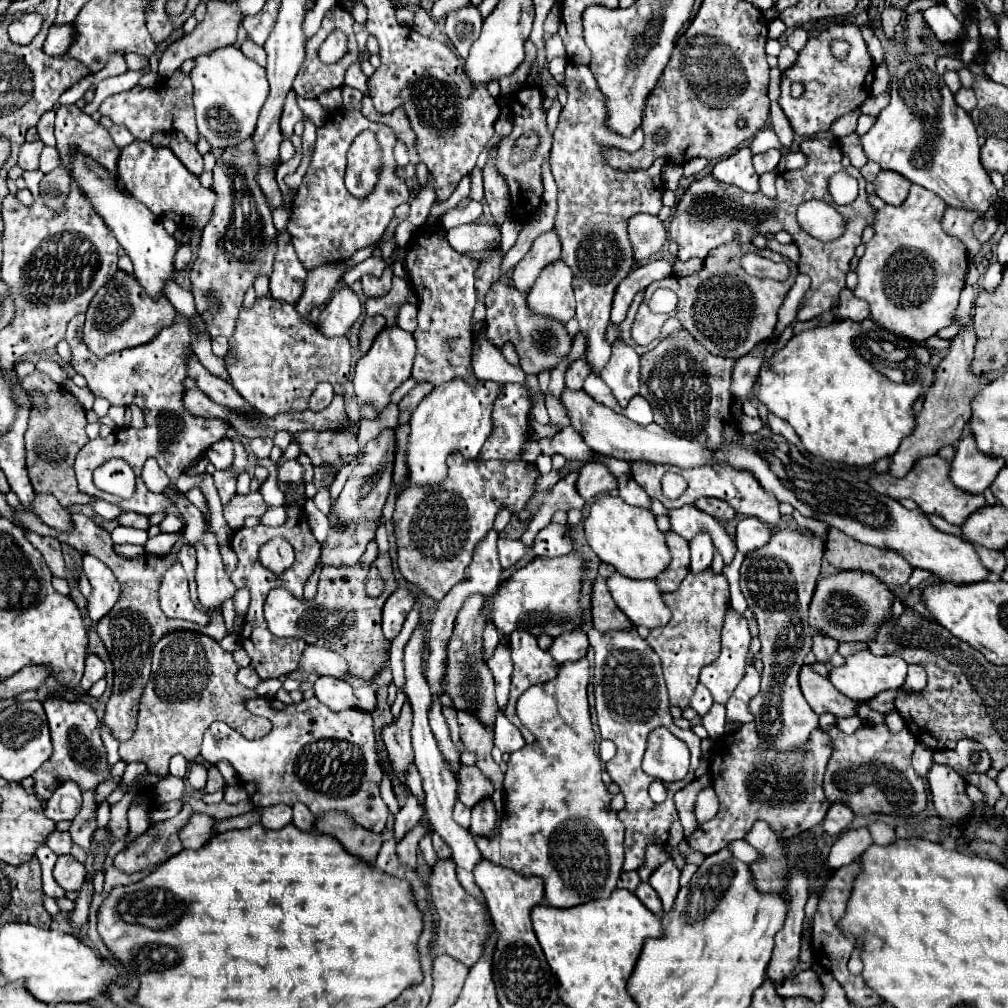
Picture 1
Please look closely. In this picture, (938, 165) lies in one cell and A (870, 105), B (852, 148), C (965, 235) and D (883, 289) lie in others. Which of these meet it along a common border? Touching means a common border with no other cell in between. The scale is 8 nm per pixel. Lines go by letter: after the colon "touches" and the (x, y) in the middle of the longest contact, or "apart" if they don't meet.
A: touches (886, 105)
B: touches (863, 148)
C: touches (966, 208)
D: touches (932, 192)

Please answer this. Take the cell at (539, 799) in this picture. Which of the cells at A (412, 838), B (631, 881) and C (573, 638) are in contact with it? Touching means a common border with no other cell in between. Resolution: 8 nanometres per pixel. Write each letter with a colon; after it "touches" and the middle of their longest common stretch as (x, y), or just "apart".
A: apart
B: touches (618, 879)
C: touches (572, 660)

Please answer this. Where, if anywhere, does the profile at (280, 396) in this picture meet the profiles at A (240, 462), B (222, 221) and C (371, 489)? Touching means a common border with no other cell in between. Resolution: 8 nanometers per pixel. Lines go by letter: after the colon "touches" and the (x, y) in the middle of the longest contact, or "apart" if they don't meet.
A: apart
B: touches (236, 321)
C: apart

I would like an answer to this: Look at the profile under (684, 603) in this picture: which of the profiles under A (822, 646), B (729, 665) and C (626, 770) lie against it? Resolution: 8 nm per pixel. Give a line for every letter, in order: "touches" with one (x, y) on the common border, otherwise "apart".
A: apart
B: touches (720, 646)
C: touches (661, 669)

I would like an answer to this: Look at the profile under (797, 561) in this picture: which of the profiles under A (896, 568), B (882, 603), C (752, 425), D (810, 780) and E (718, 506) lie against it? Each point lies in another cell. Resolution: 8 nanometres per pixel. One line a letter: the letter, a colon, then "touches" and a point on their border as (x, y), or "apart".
A: touches (824, 550)
B: touches (809, 607)
C: apart
D: touches (793, 747)
E: apart

